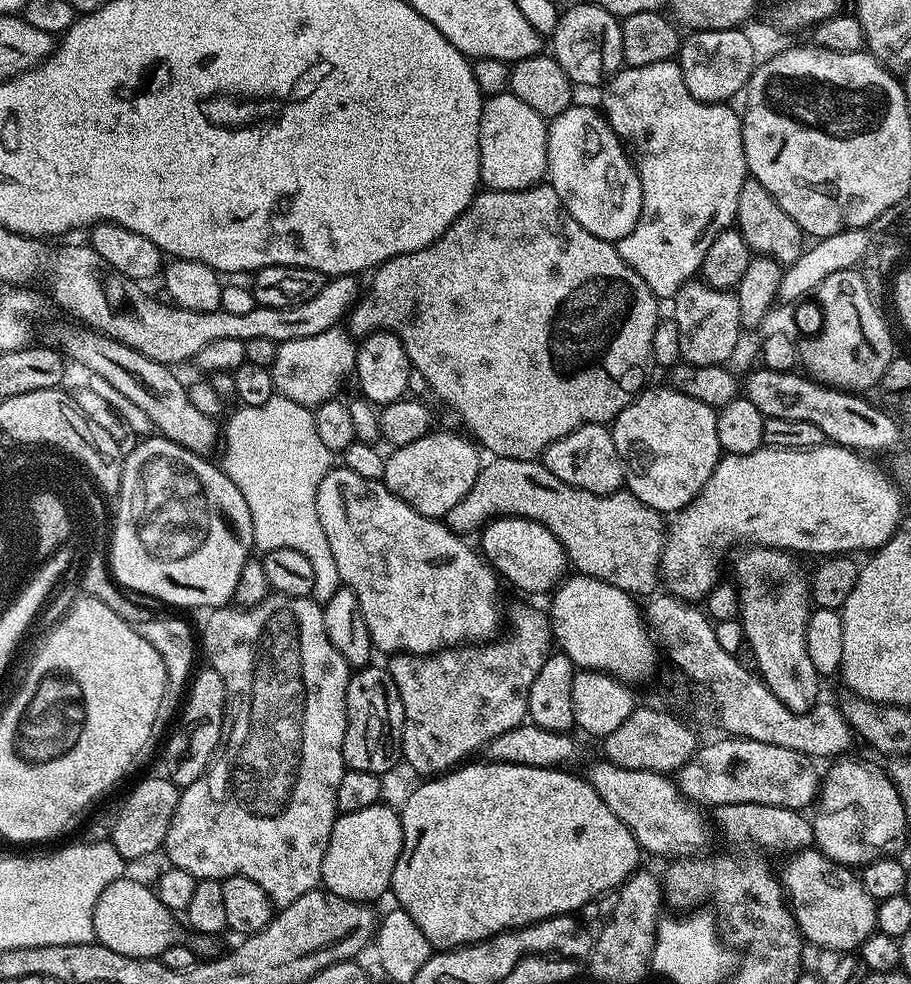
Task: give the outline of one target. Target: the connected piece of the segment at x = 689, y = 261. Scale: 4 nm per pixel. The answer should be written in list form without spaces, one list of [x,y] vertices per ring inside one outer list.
[[[675,59],[666,62],[654,62],[650,66],[634,66],[633,68],[625,66],[611,80],[607,81],[604,90],[602,115],[624,145],[632,163],[635,165],[642,188],[641,214],[638,216],[637,224],[625,237],[617,241],[615,246],[618,254],[630,266],[630,270],[634,270],[634,274],[638,274],[638,278],[642,278],[642,282],[646,282],[646,286],[650,286],[650,290],[657,298],[668,302],[671,301],[683,284],[688,283],[699,273],[702,262],[706,258],[706,250],[710,250],[710,242],[714,242],[714,238],[720,232],[729,231],[733,227],[738,210],[738,193],[741,192],[744,181],[749,179],[750,176],[746,162],[746,150],[742,146],[742,126],[740,125],[742,116],[737,109],[735,112],[734,109],[728,108],[732,106],[727,103],[707,104],[698,98],[694,98],[694,94],[690,94],[690,90],[686,90],[686,82],[682,82],[682,70]]]

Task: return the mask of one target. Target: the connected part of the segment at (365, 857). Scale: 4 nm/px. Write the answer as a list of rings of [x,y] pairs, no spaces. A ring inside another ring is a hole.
[[[381,802],[366,806],[366,810],[341,812],[330,830],[330,842],[322,858],[320,884],[323,891],[338,894],[338,898],[357,900],[360,904],[376,902],[383,892],[392,887],[394,866],[398,866],[398,854],[402,854],[402,822],[399,811],[387,808]]]

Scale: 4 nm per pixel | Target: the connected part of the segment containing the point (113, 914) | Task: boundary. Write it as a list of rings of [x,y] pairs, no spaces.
[[[123,876],[102,890],[94,910],[97,943],[130,957],[159,957],[175,943],[175,917],[164,907],[155,891],[132,878]]]

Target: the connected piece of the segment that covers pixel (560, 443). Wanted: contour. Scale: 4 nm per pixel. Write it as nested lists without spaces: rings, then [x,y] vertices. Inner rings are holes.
[[[583,424],[558,438],[542,454],[542,462],[554,478],[562,478],[562,482],[594,494],[605,496],[618,492],[624,484],[624,463],[618,454],[618,446],[614,446],[611,431],[603,424]]]

